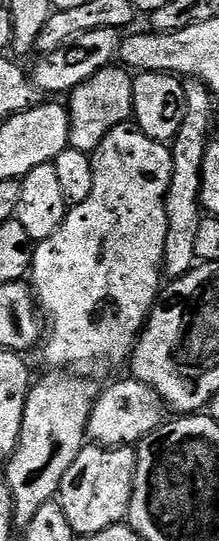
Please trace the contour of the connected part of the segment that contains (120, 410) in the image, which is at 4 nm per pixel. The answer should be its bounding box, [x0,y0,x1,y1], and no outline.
[87,377,166,447]

